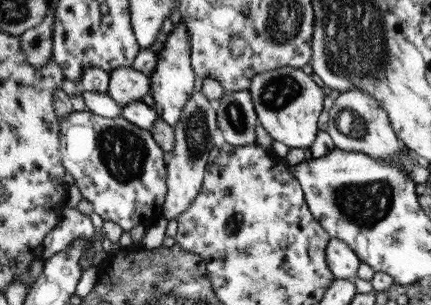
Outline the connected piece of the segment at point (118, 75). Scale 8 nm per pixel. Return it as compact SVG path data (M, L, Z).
M118 67L109 73L108 95L120 107L133 101L142 100L150 93L150 76L132 67Z

